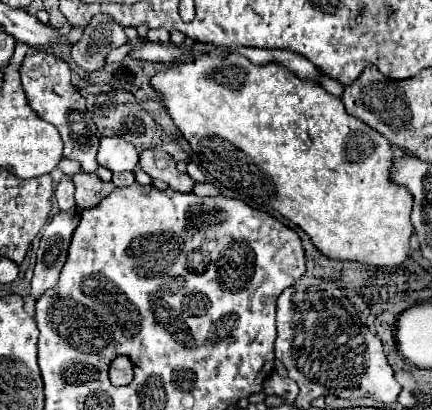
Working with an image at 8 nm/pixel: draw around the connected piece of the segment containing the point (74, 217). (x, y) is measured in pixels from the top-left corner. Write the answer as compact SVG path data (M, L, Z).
M78 207L58 211L46 225L44 235L40 239L32 277L32 299L38 299L46 289L56 285L58 275L66 263L72 235L80 223L80 213L82 211Z

